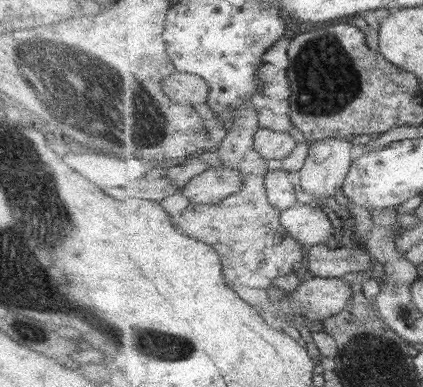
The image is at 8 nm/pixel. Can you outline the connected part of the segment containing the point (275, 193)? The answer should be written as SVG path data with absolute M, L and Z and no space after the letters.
M282 167L269 171L266 175L266 190L270 204L281 212L291 209L298 203L293 187L295 180L297 180L296 175Z

